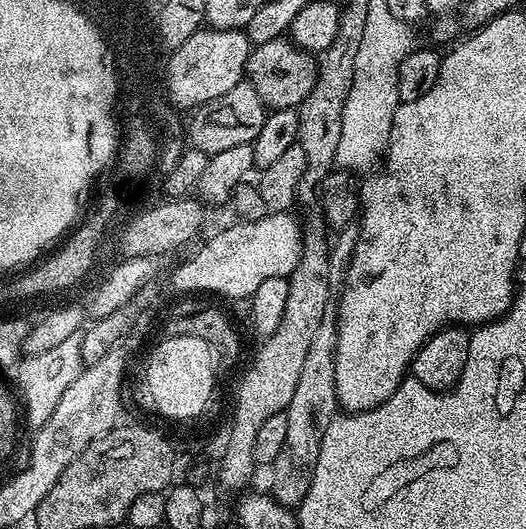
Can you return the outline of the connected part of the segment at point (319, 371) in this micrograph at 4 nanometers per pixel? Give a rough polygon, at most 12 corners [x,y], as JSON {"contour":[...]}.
{"contour":[[321,321],[269,491],[292,509],[309,493],[339,407],[335,325]]}

